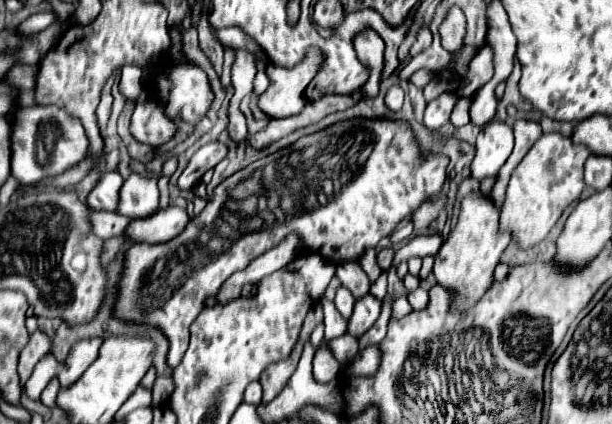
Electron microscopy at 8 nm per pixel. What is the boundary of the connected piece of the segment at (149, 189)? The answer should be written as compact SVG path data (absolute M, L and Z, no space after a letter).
M131 174L123 188L121 188L121 200L117 212L127 218L143 218L149 216L159 208L159 188L157 188L157 176L141 176Z

